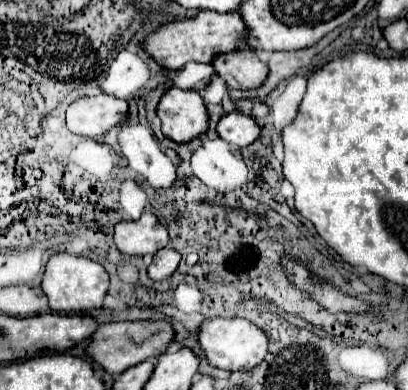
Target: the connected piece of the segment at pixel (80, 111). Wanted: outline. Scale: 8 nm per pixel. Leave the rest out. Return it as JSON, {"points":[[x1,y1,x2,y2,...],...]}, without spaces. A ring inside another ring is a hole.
{"points":[[99,93,95,97,77,99,67,107,67,127,69,127,71,133,77,133,77,135,99,137,105,131,109,131,113,125,123,121,125,115,127,115,127,103,125,101,115,99,113,95,107,95,107,93]]}

